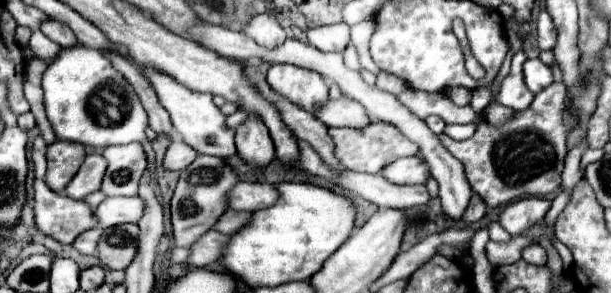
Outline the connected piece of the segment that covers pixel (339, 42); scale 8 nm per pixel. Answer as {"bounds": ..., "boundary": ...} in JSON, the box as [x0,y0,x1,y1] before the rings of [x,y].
{"bounds":[308,22,350,52],"boundary":[[[344,22],[308,28],[308,42],[322,52],[342,52],[350,44],[350,28]]]}

